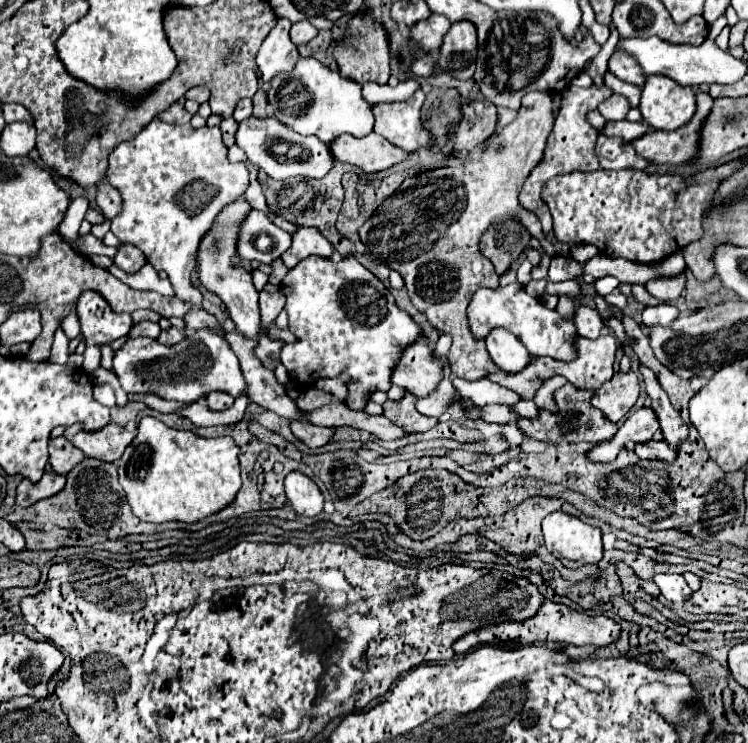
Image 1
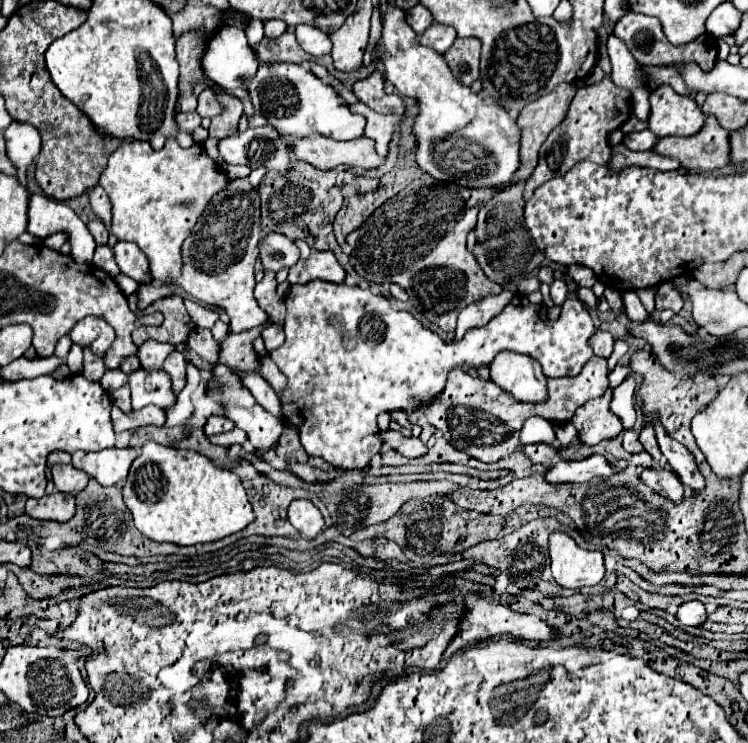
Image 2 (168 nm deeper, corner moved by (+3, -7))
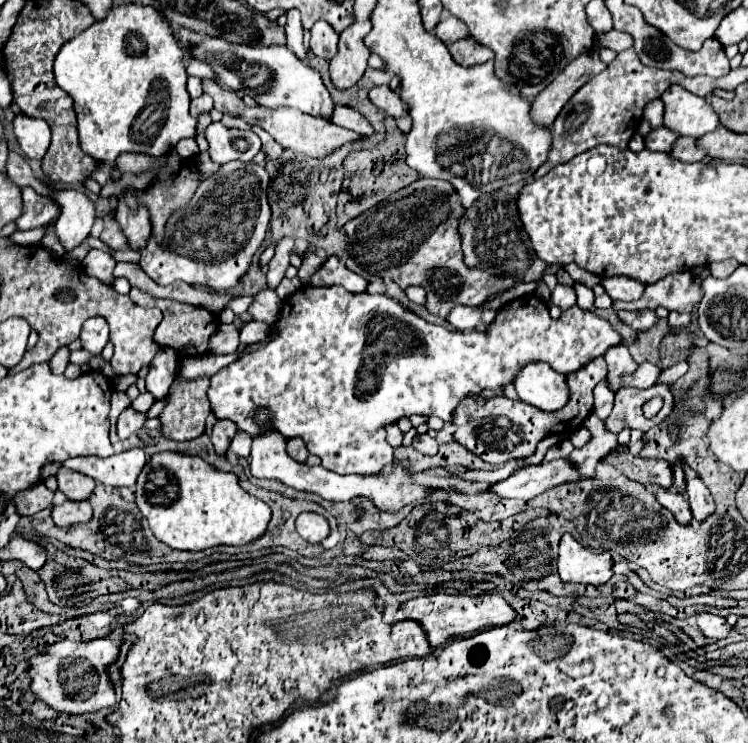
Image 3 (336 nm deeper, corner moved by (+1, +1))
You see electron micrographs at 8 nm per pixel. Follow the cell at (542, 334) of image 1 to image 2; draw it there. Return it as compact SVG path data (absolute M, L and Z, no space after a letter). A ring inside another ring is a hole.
M314 279L304 285L292 285L290 293L286 295L286 309L286 343L270 353L270 359L288 379L288 387L280 397L284 421L286 425L298 427L302 447L308 455L322 457L338 469L366 467L382 447L382 441L376 437L378 413L392 409L410 411L418 403L428 403L444 389L448 369L490 365L496 353L508 349L526 353L536 359L542 365L546 377L564 377L580 373L584 363L594 355L588 347L590 333L594 333L594 323L586 305L576 297L568 297L562 305L560 317L550 321L546 317L544 305L534 305L524 295L516 295L486 325L468 329L464 339L458 343L443 341L410 313L396 311L384 295L376 295L360 287L350 287L346 283L334 285L330 281Z

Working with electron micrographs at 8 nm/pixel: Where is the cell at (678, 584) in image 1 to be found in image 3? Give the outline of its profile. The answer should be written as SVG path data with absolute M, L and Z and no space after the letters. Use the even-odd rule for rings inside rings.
M700 613L694 617L700 631L708 637L708 639L724 639L730 635L732 627L726 623L724 617L718 615L710 615L710 613Z

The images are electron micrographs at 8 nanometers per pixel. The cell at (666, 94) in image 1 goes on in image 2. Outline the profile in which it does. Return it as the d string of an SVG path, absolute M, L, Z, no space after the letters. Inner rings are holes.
M668 83L650 91L648 129L656 137L694 135L704 125L704 119L706 115L700 111L696 101L686 95L678 95Z

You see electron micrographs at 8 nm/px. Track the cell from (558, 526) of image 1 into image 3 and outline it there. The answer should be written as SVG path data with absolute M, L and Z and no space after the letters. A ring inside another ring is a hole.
M564 535L560 541L558 575L564 583L604 585L612 577L610 553L594 553L582 547L572 535Z

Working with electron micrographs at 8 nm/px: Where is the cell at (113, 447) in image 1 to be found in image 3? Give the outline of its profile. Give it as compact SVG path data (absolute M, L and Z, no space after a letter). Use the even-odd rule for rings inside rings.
M130 449L108 459L76 457L62 463L62 467L78 471L106 487L134 487L144 465L146 453L142 449Z

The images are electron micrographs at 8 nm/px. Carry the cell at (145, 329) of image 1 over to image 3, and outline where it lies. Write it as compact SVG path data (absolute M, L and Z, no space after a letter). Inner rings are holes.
M164 347L152 359L150 373L146 377L146 389L148 393L152 393L156 401L168 395L168 389L174 383L174 375L176 375L176 363L178 363L178 357L174 349L164 349Z

